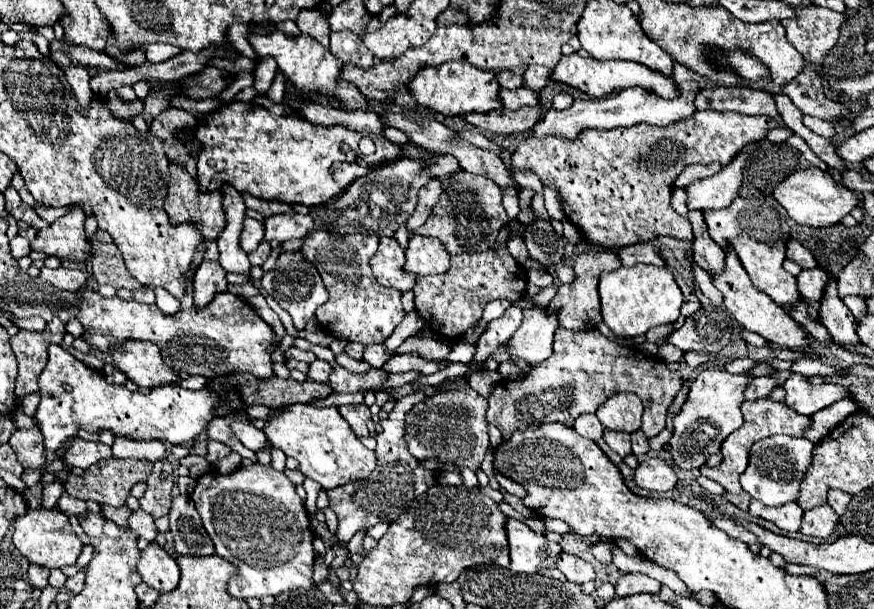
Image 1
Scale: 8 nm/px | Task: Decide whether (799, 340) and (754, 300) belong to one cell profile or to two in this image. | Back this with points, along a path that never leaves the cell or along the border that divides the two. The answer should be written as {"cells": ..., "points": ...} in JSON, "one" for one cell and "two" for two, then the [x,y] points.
{"cells":"one","points":[[792,333],[761,314]]}

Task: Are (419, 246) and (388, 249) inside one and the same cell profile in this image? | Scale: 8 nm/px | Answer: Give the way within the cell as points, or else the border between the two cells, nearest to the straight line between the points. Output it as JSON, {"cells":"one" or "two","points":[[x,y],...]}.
{"cells":"two","points":[[405,251],[404,269],[407,272],[410,272],[411,274],[415,274],[416,277]]}

